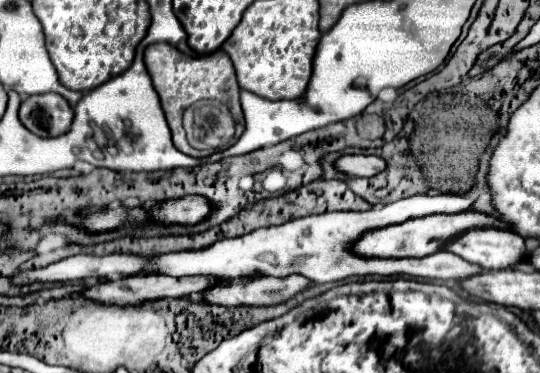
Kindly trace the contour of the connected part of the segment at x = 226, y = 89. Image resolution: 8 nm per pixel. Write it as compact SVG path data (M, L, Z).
M160 42L160 44L150 44L146 48L144 62L146 62L146 68L148 68L150 76L152 76L154 88L158 92L158 96L160 96L162 110L164 110L168 126L172 130L174 146L180 152L184 152L188 156L194 156L194 158L204 158L206 156L206 152L196 152L188 144L186 134L182 130L182 112L190 104L198 102L202 98L216 98L222 104L226 104L228 110L232 112L234 120L236 120L236 138L242 134L242 130L244 130L244 116L242 116L242 108L240 108L240 86L236 82L236 72L234 72L232 60L230 60L230 56L224 50L216 50L216 52L208 54L208 56L186 56L176 46Z

